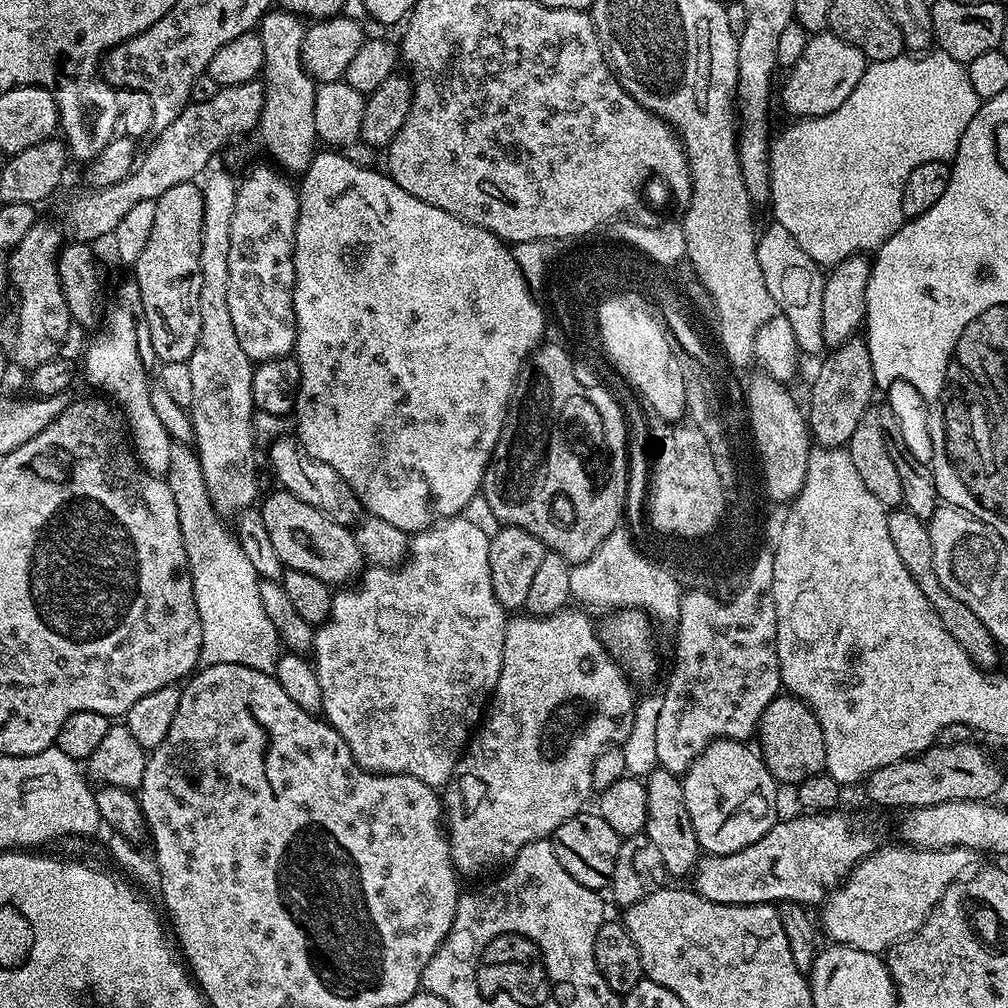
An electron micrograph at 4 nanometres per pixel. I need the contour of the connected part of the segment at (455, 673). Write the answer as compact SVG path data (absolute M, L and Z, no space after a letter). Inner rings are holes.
M464 515L442 520L430 528L417 532L411 537L408 545L408 558L393 570L390 568L369 567L359 577L357 586L344 586L333 595L332 617L325 624L315 629L311 651L314 655L314 667L318 674L318 686L322 686L322 716L332 725L338 734L350 746L356 761L365 772L379 772L394 776L413 776L433 786L447 785L452 779L457 764L462 759L466 745L472 739L482 717L486 705L496 691L498 674L502 670L502 650L506 642L506 609L494 598L494 586L490 582L490 537L482 534L478 526L471 524Z

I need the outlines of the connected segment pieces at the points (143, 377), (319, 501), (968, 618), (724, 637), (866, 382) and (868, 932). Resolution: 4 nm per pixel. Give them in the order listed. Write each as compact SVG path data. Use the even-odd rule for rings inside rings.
M128 278L125 284L116 288L116 297L112 300L112 309L108 312L104 332L97 331L92 345L84 352L82 376L88 379L90 387L100 391L97 393L111 398L122 409L122 416L130 433L130 443L140 465L156 476L164 476L170 466L170 450L174 441L166 426L162 426L158 419L154 402L150 402L154 384L153 381L148 381L148 367L155 365L157 359L154 346L150 346L150 330L143 315L138 286L135 279Z
M295 435L277 436L275 440L267 445L268 464L272 467L274 475L280 479L279 487L285 492L294 494L306 506L314 506L314 510L322 510L334 522L355 526L362 519L362 509L360 500L354 494L354 490L334 470L334 466L326 466L318 458L306 454L306 450L300 445L299 439Z
M901 506L888 512L888 525L890 538L894 538L894 550L898 550L898 558L902 558L902 566L910 570L914 582L918 582L918 590L926 594L942 626L946 626L946 634L950 634L950 638L954 638L954 642L958 642L958 646L962 646L962 650L966 650L966 654L980 668L995 669L992 667L999 662L1002 652L995 638L990 634L990 630L986 630L986 626L982 626L982 621L978 619L978 614L974 614L970 606L958 602L958 598L954 598L954 594L950 594L950 590L946 590L946 586L938 582L938 574L934 574L934 546L930 546L927 523L919 520L914 514L910 514L907 508Z
M760 552L750 564L750 571L746 583L741 587L741 592L733 598L729 604L719 604L712 592L708 594L692 594L686 591L680 598L680 615L674 624L676 629L676 661L672 664L672 673L668 676L668 689L662 692L664 701L658 717L658 728L655 731L655 749L657 751L657 765L665 772L682 774L712 744L713 740L742 740L751 741L757 735L760 727L760 719L770 702L776 696L781 695L780 667L778 666L778 654L776 653L776 611L770 603L772 599L772 583L774 582L774 570L772 569L772 552Z
M864 338L850 339L839 348L831 349L820 362L820 369L812 380L812 393L806 403L808 430L811 439L819 447L844 448L858 422L862 422L862 418L873 407L872 395L878 392L874 366L870 366L868 341Z
M899 846L900 848L879 847L871 856L852 869L847 880L841 883L835 892L828 895L819 909L819 927L824 927L827 938L833 944L849 944L863 952L884 954L893 946L915 936L916 932L934 909L936 903L946 894L951 884L965 875L964 867L968 864L967 848L917 848L915 846Z

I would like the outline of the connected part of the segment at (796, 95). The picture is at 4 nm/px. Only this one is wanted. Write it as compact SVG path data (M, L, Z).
M831 30L815 33L809 39L802 58L798 58L798 62L785 75L788 77L784 80L784 89L781 92L779 89L778 100L784 103L792 118L830 114L830 110L838 110L838 106L850 98L850 90L858 86L865 67L864 56L850 46L850 42L838 38Z

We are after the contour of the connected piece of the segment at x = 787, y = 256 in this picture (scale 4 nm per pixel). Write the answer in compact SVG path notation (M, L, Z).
M772 222L769 225L765 232L759 233L756 241L756 257L758 266L762 266L762 278L766 278L766 290L770 290L770 298L774 298L774 302L778 302L786 314L794 330L797 349L803 355L805 352L808 356L819 357L826 348L822 338L822 286L825 273L821 265L814 263L810 254L806 254L806 250L802 250L802 246L798 246L798 242L794 242L794 238L782 230L780 224Z

